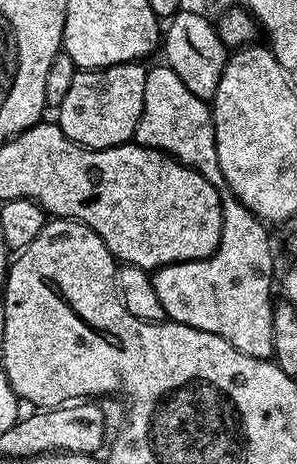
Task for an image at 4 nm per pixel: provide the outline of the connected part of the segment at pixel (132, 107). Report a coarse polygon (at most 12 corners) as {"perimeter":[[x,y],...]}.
{"perimeter":[[141,63],[75,71],[56,123],[84,148],[133,137]]}

